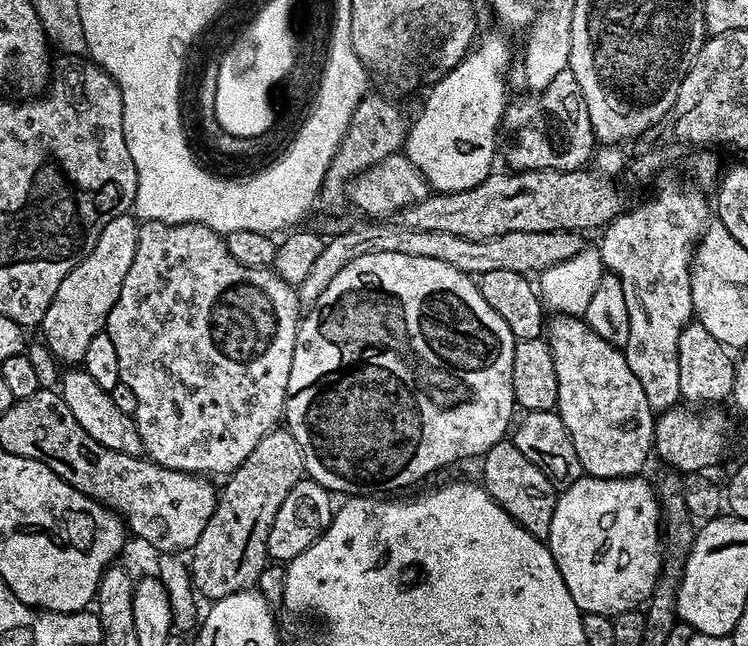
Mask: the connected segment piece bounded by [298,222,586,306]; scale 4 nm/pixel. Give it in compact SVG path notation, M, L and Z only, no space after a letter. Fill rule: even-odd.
M364 222L361 228L349 227L347 232L331 237L324 249L314 261L305 280L298 286L301 305L311 306L316 303L318 294L330 286L334 274L346 266L346 262L354 262L354 258L362 258L362 254L371 252L393 252L394 254L414 254L418 258L438 258L438 262L446 262L454 266L454 270L462 270L467 276L479 278L482 274L490 274L490 270L514 270L525 274L539 274L550 266L558 266L558 262L566 262L566 258L574 258L586 247L579 231L550 230L549 232L515 232L502 234L485 240L458 238L458 234L446 234L443 230L410 230L398 222Z

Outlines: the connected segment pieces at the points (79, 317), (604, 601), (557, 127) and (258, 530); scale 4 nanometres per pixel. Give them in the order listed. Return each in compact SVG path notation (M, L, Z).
M132 214L116 216L106 222L102 234L98 234L94 250L90 250L90 254L62 278L62 286L58 286L58 294L54 294L54 302L50 302L50 310L46 310L38 328L44 331L49 350L64 366L83 365L90 338L105 331L110 310L114 302L118 302L118 294L122 294L122 281L130 271L130 262L134 262L139 229L137 217Z
M583 475L574 482L574 486L563 489L556 497L554 506L554 518L550 518L550 534L547 538L548 549L562 574L562 582L566 582L566 590L570 590L570 598L579 606L581 613L602 614L603 616L617 616L626 610L637 610L647 605L652 596L654 586L660 577L660 567L664 565L664 553L662 551L662 513L660 502L656 495L656 489L651 483L644 481L643 475L623 476L622 478L598 478L597 476Z
M563 72L539 94L513 95L504 110L503 135L508 135L508 164L512 170L539 172L549 168L555 172L574 172L585 167L593 159L598 141L590 126L590 110L586 110L586 98L582 98L582 86L572 72Z
M277 426L264 435L262 442L258 442L258 446L254 446L254 450L250 450L246 459L236 467L236 471L223 481L224 488L222 484L216 498L214 514L210 522L206 522L206 530L202 530L202 538L198 538L198 542L190 550L192 583L203 599L205 596L208 602L215 602L230 594L256 588L262 570L270 563L268 535L274 522L274 514L278 514L278 506L282 506L286 494L290 494L290 490L294 490L294 486L305 479L305 476L302 446L298 446L294 434L287 427Z

